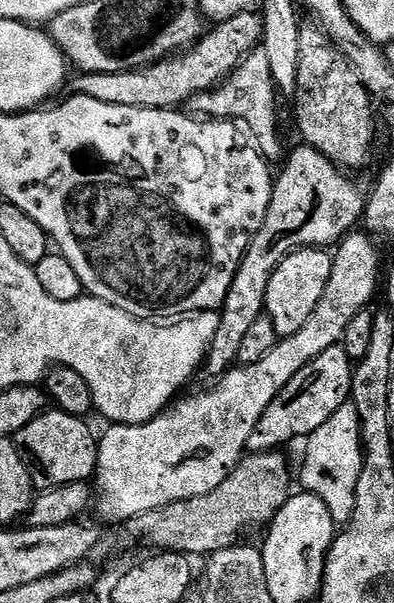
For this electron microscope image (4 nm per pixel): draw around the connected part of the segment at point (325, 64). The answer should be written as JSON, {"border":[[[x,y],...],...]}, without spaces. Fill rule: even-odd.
{"border":[[[318,24],[300,25],[301,41],[295,101],[295,122],[306,145],[321,152],[334,166],[355,172],[367,162],[375,142],[375,122],[371,119],[371,93],[365,88],[353,64]]]}

